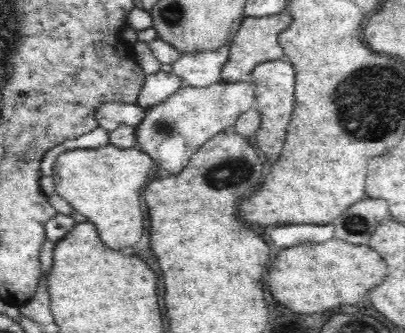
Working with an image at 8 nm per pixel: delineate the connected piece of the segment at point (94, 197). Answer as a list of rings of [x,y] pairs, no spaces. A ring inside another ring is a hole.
[[[107,144],[97,149],[72,149],[60,153],[53,164],[53,192],[93,223],[100,240],[109,249],[133,247],[141,241],[141,195],[154,169],[154,161],[137,147],[119,149]]]

